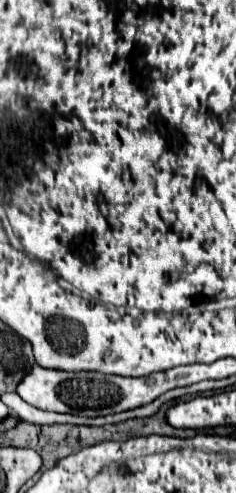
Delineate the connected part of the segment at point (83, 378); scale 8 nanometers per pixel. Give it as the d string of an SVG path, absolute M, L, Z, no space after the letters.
M216 361L212 365L176 367L176 369L168 369L162 373L150 373L148 377L138 377L138 379L90 373L90 371L68 373L68 371L44 369L40 365L34 365L32 373L28 373L28 377L24 377L24 381L18 385L16 393L30 405L36 405L38 409L44 409L44 411L72 413L72 415L84 415L84 417L102 417L102 415L122 413L128 409L148 405L170 389L200 383L206 379L220 379L220 361Z

